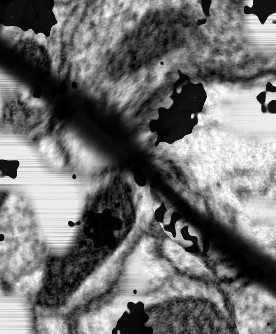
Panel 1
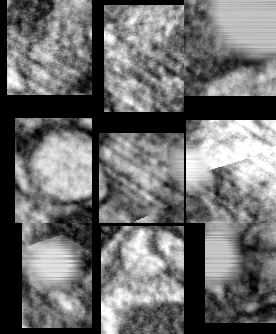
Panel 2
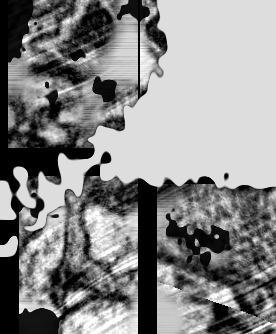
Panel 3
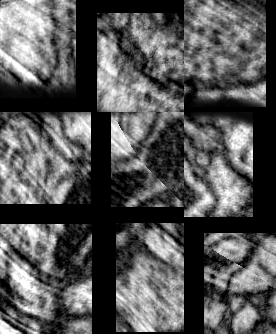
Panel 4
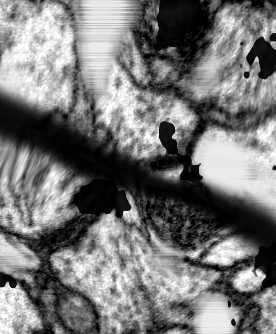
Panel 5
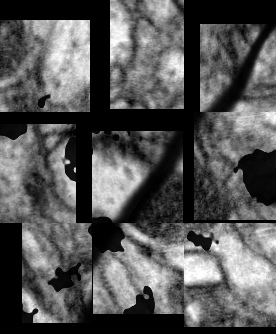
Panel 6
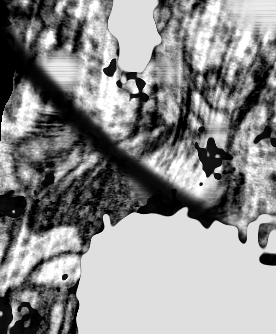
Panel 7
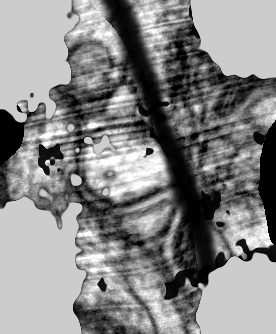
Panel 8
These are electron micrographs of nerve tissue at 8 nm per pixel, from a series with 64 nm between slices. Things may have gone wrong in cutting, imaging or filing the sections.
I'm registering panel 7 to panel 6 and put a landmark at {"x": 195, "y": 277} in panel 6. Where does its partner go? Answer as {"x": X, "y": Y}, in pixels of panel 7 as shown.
{"x": 54, "y": 278}

